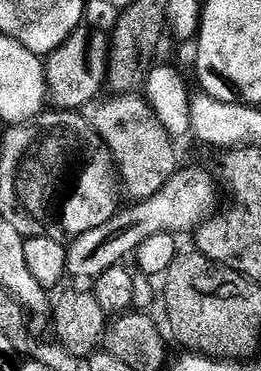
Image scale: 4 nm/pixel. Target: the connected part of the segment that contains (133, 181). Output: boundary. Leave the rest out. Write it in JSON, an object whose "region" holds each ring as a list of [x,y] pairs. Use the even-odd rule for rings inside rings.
{"region":[[[121,93],[95,111],[94,130],[115,156],[116,170],[124,192],[136,202],[155,196],[178,171],[180,163],[173,147],[174,138],[163,127],[144,96]]]}

